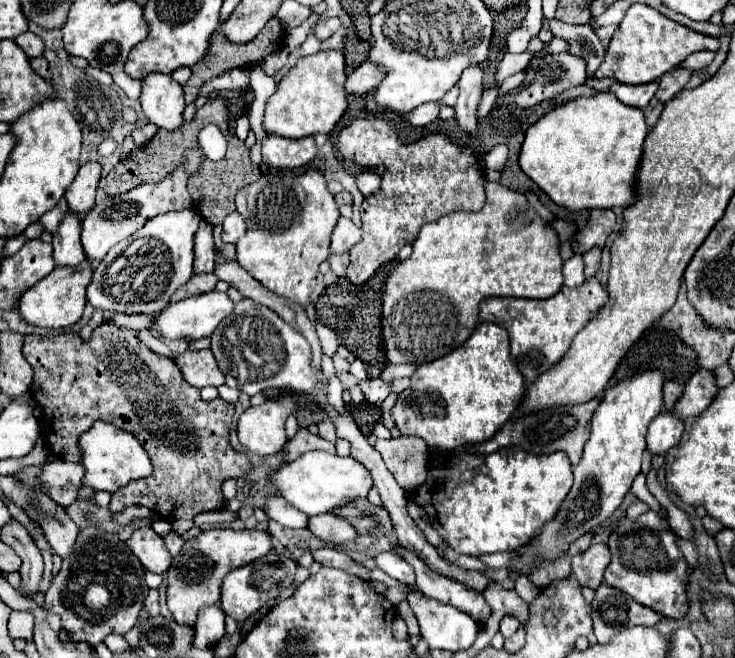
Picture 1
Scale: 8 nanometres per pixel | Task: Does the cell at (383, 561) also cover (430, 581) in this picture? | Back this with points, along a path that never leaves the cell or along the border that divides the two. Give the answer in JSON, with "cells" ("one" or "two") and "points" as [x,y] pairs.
{"cells":"two","points":[[394,551],[402,555],[402,558],[414,569],[414,588]]}

